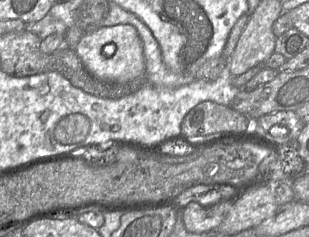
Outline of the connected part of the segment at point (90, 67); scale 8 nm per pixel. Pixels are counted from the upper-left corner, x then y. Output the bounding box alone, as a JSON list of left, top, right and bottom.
[76,25,145,83]

